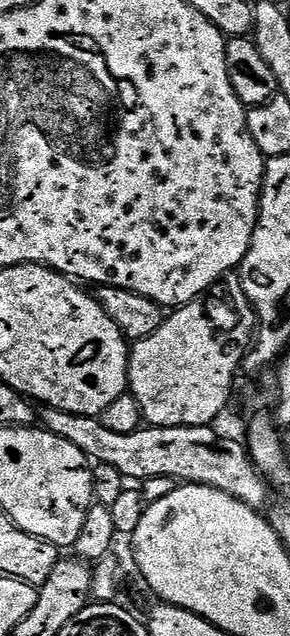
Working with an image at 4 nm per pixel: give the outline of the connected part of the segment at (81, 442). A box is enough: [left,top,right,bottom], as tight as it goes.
[39,405,270,512]

